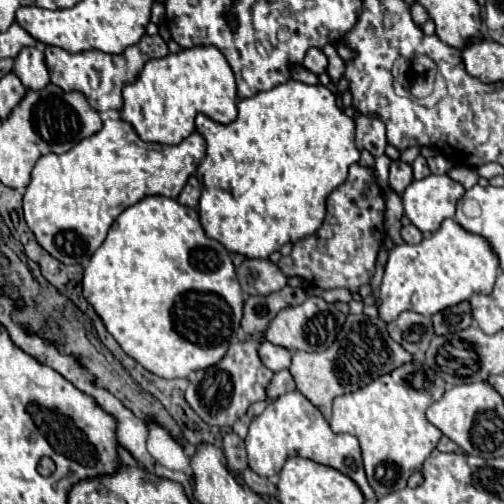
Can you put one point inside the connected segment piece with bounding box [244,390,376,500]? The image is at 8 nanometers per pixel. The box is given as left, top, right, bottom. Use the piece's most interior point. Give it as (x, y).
(290, 426)

